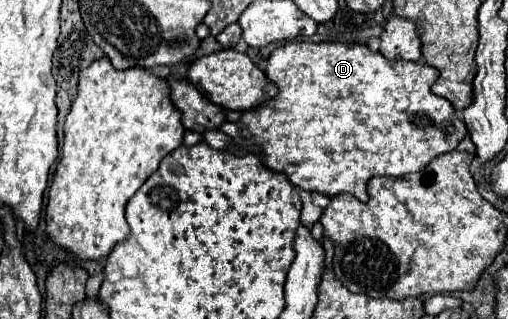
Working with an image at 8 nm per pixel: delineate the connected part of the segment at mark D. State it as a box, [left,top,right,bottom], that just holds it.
[221,43,467,203]

